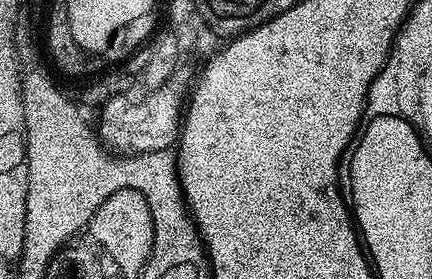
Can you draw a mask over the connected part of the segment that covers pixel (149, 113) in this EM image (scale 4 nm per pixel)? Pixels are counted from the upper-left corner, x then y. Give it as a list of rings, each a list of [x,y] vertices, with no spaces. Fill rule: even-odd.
[[[176,76],[169,87],[162,88],[148,104],[132,112],[122,99],[113,100],[105,110],[104,123],[99,130],[109,143],[107,149],[117,154],[136,154],[138,152],[163,152],[172,149],[177,143],[181,131],[181,121],[187,103],[187,89],[191,81],[186,76]]]

